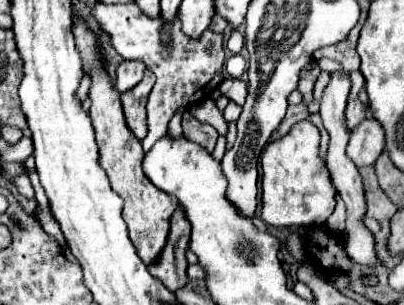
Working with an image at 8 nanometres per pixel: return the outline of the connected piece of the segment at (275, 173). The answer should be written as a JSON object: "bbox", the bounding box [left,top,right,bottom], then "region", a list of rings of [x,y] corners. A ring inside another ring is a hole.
{"bbox":[261,122,335,226],"region":[[[297,122],[287,136],[265,146],[261,154],[261,218],[269,226],[319,226],[335,208],[335,188],[319,158],[319,130],[313,122]]]}

